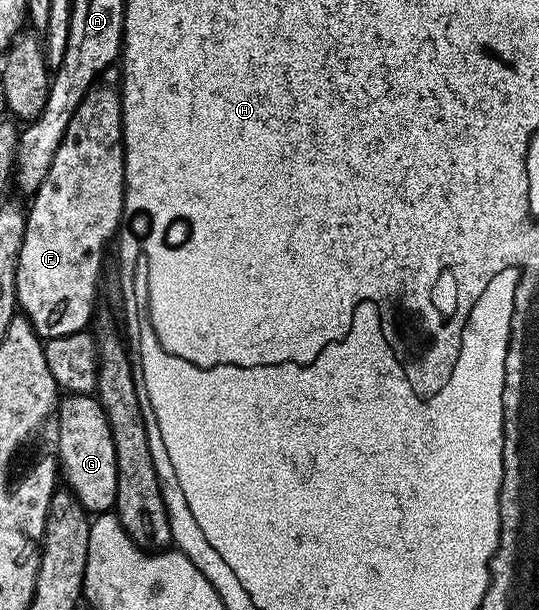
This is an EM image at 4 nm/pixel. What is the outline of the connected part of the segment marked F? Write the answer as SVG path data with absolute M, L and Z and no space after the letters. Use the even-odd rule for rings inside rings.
M97 82L86 93L86 97L78 105L70 125L60 142L60 148L54 153L54 161L50 165L50 173L42 181L35 195L31 196L30 206L26 214L26 233L22 241L22 253L18 257L18 285L16 286L16 301L23 318L30 321L30 325L36 330L41 340L47 341L54 337L62 337L70 333L78 333L85 330L93 322L94 312L97 310L96 290L100 287L100 270L104 267L104 246L108 242L117 238L120 230L120 224L124 219L126 212L124 209L124 138L122 137L122 109L125 105L121 103L121 88L114 85Z

